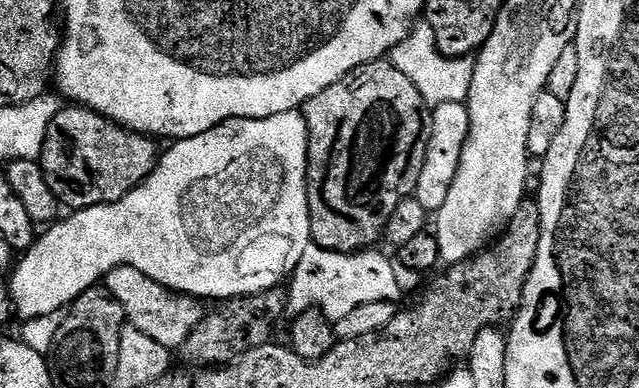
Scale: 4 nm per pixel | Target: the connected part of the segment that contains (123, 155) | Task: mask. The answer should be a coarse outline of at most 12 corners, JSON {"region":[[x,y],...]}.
{"region":[[60,107],[39,165],[67,210],[115,204],[159,163],[152,137]]}

